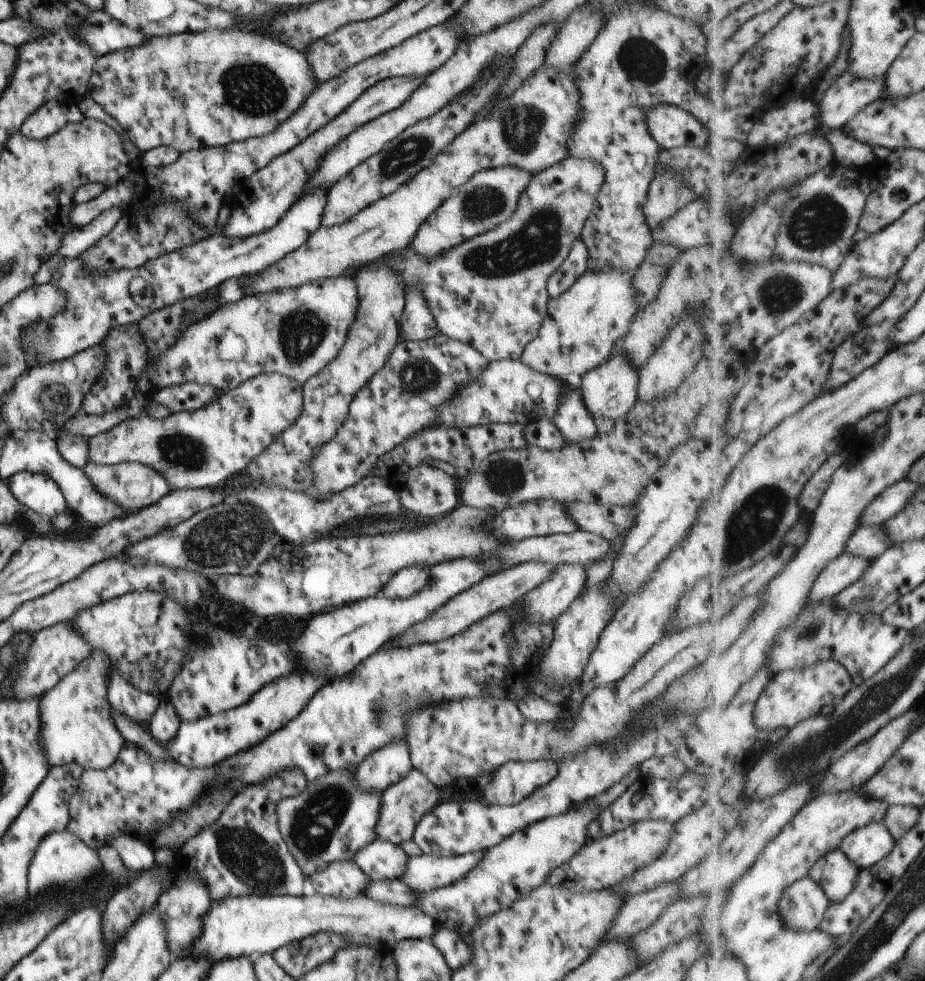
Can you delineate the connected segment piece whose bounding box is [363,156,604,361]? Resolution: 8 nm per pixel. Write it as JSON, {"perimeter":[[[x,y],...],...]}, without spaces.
{"perimeter":[[[567,156],[532,176],[525,190],[518,195],[513,214],[499,226],[477,234],[470,240],[463,240],[433,258],[421,256],[415,244],[410,244],[363,266],[383,262],[395,272],[399,282],[403,282],[403,288],[415,286],[421,292],[423,302],[427,302],[431,318],[440,334],[475,348],[488,361],[519,359],[523,348],[535,338],[545,319],[549,298],[546,292],[548,277],[565,260],[571,242],[581,237],[582,228],[595,209],[603,180],[603,168],[597,162]]]}

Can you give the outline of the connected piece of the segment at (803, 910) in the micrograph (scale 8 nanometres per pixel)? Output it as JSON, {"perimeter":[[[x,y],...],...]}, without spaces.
{"perimeter":[[[810,877],[790,885],[781,900],[785,922],[795,930],[818,930],[829,906],[826,892]]]}

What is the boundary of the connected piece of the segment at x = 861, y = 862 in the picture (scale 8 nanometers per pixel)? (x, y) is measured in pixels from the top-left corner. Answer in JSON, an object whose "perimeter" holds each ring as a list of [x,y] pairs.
{"perimeter":[[[871,822],[853,830],[841,842],[840,850],[861,870],[882,862],[895,849],[895,842],[884,822]]]}

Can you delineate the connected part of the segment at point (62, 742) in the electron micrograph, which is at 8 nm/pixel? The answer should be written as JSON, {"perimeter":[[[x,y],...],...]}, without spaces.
{"perimeter":[[[91,650],[89,658],[83,660],[71,674],[63,676],[55,688],[47,690],[39,700],[39,716],[43,722],[43,740],[47,750],[47,766],[62,766],[67,762],[76,762],[82,769],[103,769],[111,766],[123,747],[123,738],[108,716],[107,674],[111,670],[111,660],[101,650]]]}

